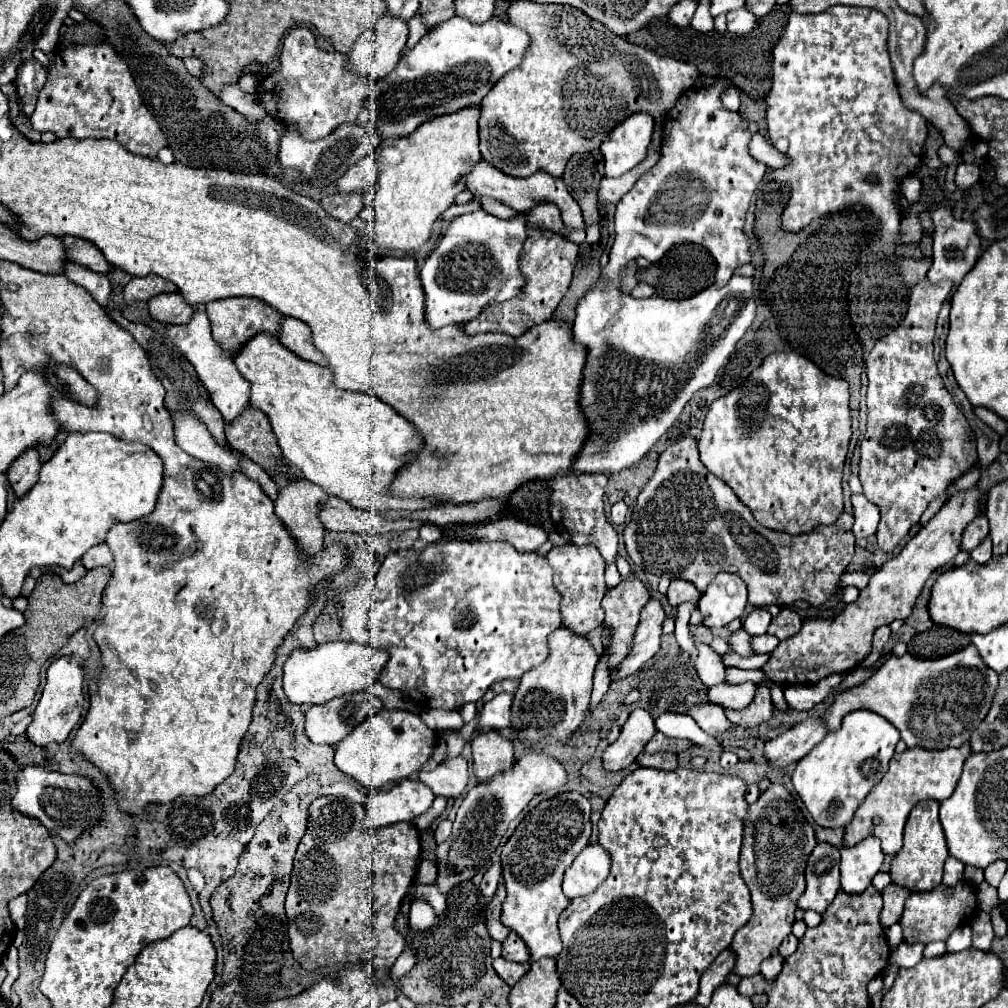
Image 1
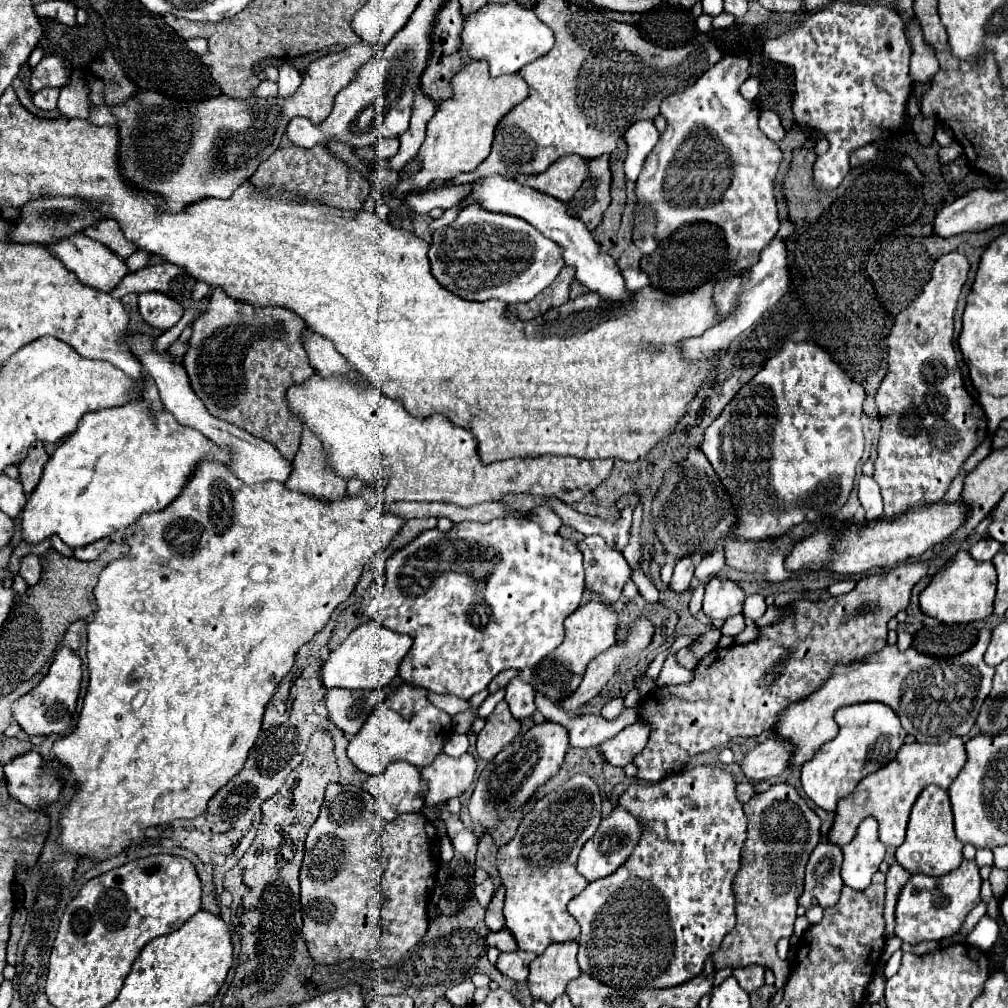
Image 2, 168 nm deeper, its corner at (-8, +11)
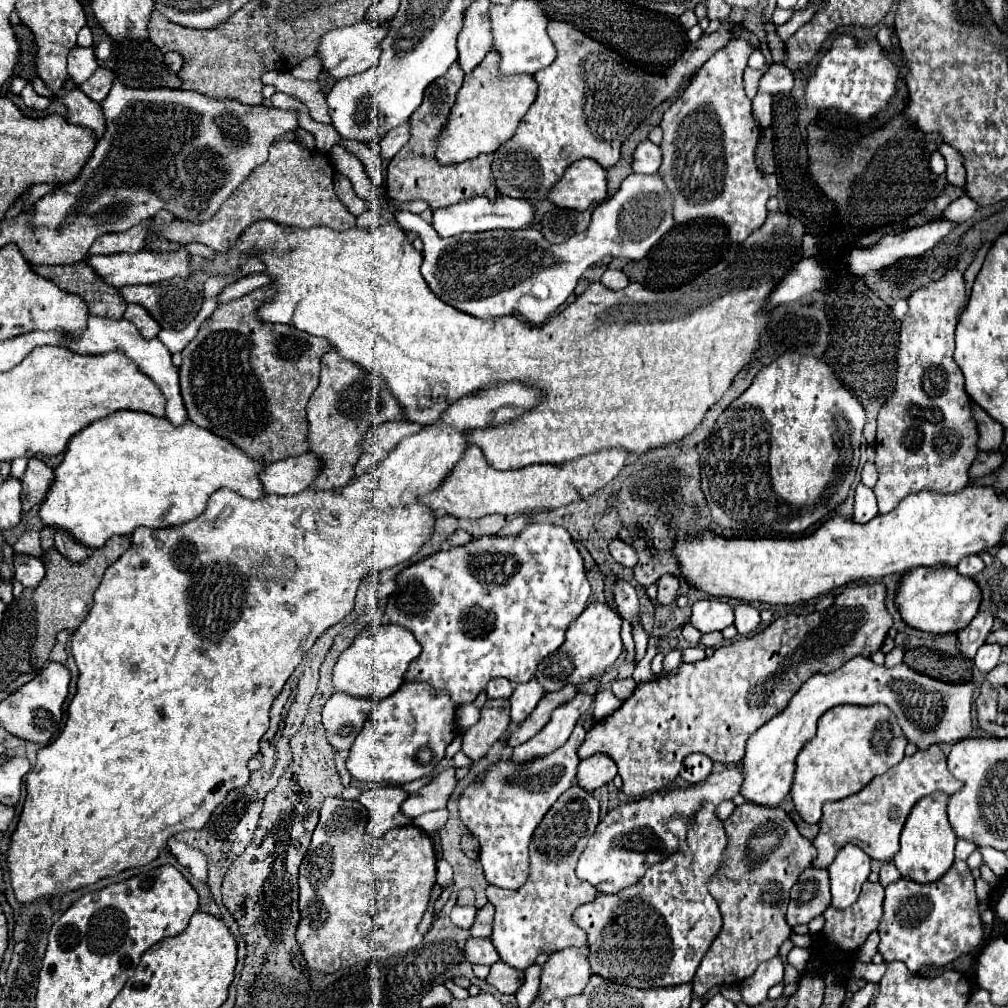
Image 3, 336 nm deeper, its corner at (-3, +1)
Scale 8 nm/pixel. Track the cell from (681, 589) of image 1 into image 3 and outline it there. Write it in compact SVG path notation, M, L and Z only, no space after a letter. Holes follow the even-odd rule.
M673 574L661 576L657 586L659 586L659 592L657 592L659 604L667 606L667 604L673 604L677 600L677 596L679 596L679 580Z

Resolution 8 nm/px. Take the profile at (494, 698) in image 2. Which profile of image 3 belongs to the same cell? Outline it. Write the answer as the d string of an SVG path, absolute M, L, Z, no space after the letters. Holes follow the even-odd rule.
M577 724L571 738L553 754L533 760L527 766L513 766L511 762L499 760L489 772L469 786L459 798L459 810L463 824L479 840L479 860L483 866L485 880L501 888L519 888L527 880L529 840L539 826L543 814L563 794L577 774L579 756L577 750L583 744L587 730Z

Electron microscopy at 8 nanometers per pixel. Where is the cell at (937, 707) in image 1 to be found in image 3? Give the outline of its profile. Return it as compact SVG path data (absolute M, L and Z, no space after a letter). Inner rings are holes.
M865 656L845 662L831 674L815 674L799 688L783 712L767 720L747 740L747 754L743 758L745 782L741 786L741 794L755 804L777 806L791 790L799 750L803 750L807 740L815 738L817 720L835 706L885 704L893 710L909 744L915 744L919 750L927 750L931 744L957 742L971 734L971 706L975 690L977 684L973 680L951 684L919 674L905 664L885 668Z

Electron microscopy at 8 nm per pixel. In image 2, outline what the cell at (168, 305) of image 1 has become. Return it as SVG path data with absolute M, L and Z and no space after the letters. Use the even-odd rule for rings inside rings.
M156 292L138 294L138 310L144 322L158 330L172 328L184 314L184 308L176 304L176 300Z

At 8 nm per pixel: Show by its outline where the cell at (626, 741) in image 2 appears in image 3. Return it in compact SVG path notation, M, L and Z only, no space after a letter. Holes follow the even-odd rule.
M593 754L591 758L581 760L577 770L577 782L583 790L593 792L595 788L611 782L617 776L617 766L607 758L607 754Z

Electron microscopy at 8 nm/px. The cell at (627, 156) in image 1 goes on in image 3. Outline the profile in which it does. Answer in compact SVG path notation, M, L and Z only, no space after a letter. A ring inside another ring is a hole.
M643 140L635 152L633 152L633 160L631 160L631 170L635 174L655 174L661 166L661 150L659 146L655 146L649 140Z

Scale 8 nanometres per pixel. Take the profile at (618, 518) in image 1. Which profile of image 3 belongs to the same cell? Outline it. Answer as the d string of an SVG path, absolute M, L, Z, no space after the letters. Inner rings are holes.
M611 538L611 542L609 542L609 552L611 552L611 556L615 558L615 562L619 562L621 566L633 568L635 562L637 562L635 548L633 548L631 544L623 542L621 538Z

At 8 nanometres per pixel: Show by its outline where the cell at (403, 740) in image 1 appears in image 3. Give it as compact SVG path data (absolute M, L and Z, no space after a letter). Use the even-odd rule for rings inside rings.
M419 682L403 684L395 694L379 702L365 722L349 750L347 770L361 782L407 784L423 778L443 760L445 748L459 734L455 712L457 708L447 694Z

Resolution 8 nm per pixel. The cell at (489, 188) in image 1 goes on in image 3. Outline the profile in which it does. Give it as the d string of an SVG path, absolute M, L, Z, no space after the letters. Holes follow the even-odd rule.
M577 160L549 190L547 200L559 208L587 210L593 202L607 200L605 168L595 160Z

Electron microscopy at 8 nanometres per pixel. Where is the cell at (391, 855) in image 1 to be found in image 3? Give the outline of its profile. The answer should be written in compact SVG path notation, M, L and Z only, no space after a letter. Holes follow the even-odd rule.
M337 796L325 798L325 802L321 806L319 824L317 824L313 838L311 838L311 846L309 846L303 862L301 862L301 868L299 868L301 922L297 926L297 942L301 946L301 952L303 952L309 968L315 968L315 970L321 970L321 972L337 972L339 968L347 968L347 966L353 966L353 964L359 964L359 962L365 962L365 960L371 960L371 958L375 961L387 960L387 958L395 956L397 952L407 952L407 950L419 946L419 942L423 938L417 932L417 926L419 926L419 922L421 922L421 918L427 910L429 894L431 894L431 888L435 884L435 862L437 862L429 836L417 826L403 826L403 828L389 830L383 838L373 838L365 830L365 824L367 824L367 810L363 810L363 804L359 800L345 800L345 798L337 798Z

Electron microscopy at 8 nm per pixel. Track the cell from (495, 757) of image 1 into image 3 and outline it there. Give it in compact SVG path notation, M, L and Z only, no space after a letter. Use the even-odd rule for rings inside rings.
M487 700L481 710L481 720L463 732L465 756L471 762L485 758L489 748L505 736L509 724L509 700Z

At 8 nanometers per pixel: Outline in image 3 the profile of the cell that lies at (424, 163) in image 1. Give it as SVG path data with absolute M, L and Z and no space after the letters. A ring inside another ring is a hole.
M491 50L483 62L465 76L465 82L457 94L457 100L451 108L451 114L435 138L435 158L439 164L449 166L463 162L467 158L477 158L479 154L489 154L493 152L501 142L509 140L525 112L535 100L537 94L537 84L533 76L529 74L519 74L519 76L497 76L497 64L499 64L499 54Z

